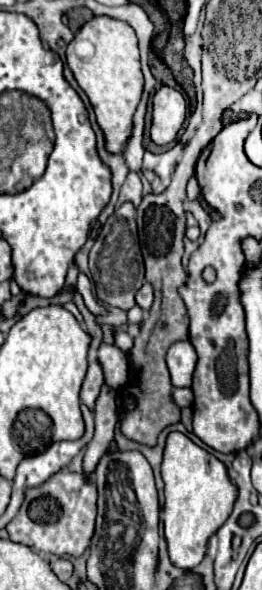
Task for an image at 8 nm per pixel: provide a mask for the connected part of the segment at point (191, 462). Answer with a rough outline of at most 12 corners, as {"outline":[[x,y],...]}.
{"outline":[[182,433],[162,461],[164,537],[192,571],[228,519],[236,485]]}

